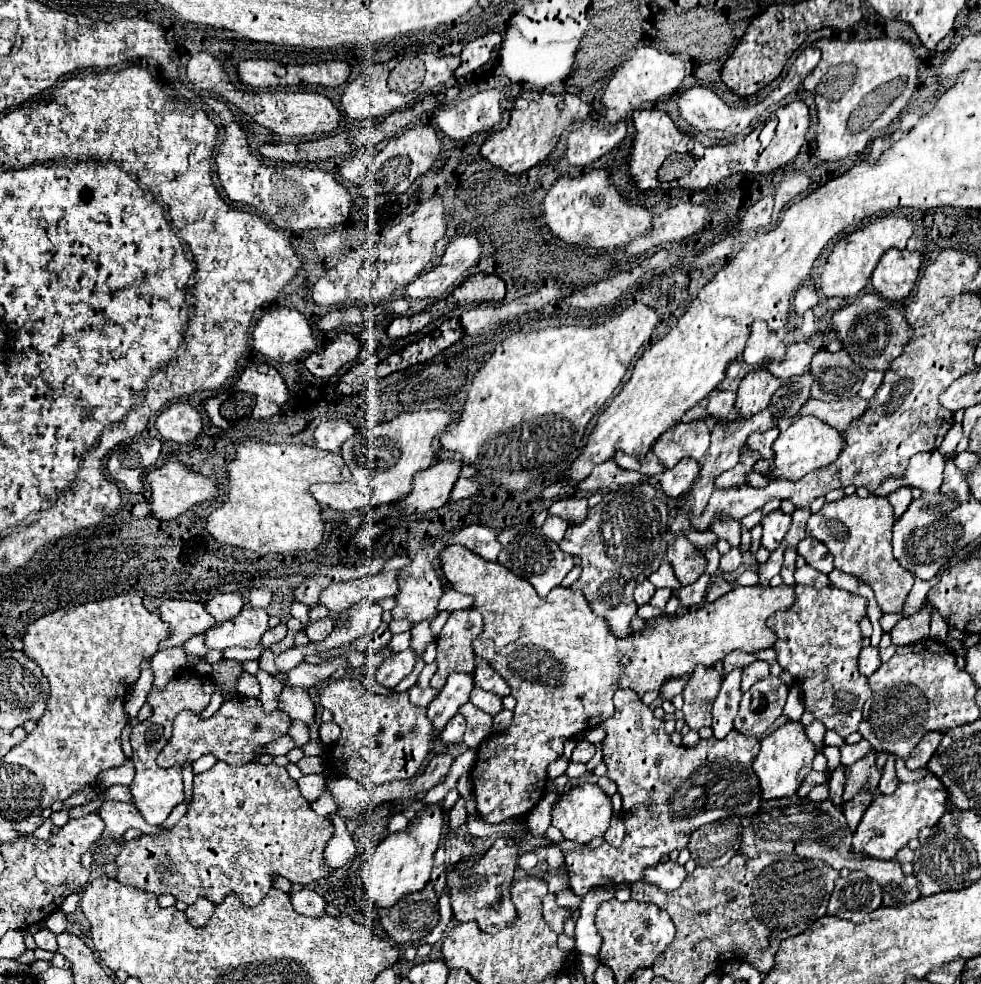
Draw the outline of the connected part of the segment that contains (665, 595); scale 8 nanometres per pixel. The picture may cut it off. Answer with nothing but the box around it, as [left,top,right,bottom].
[650,588,672,610]

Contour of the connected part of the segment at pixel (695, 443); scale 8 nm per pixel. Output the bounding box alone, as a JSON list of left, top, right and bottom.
[652,420,710,468]

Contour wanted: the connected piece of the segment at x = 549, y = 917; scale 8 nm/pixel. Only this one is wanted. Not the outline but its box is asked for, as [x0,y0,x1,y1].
[544,894,570,932]

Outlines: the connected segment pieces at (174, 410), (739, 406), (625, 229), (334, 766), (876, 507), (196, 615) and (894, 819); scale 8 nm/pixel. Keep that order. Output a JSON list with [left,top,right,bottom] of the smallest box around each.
[[156,402,202,442],[734,370,782,416],[542,170,654,248],[320,680,432,788],[806,494,914,614],[159,600,216,650],[854,774,948,860]]

